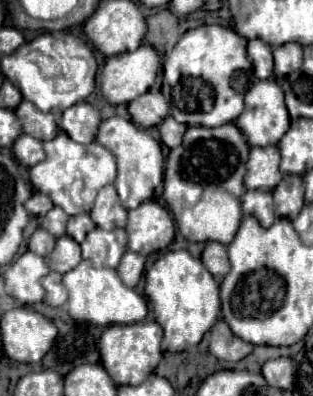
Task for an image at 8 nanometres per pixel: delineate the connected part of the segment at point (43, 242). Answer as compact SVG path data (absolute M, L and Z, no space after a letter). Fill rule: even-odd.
M37 229L33 235L31 235L31 239L29 239L29 251L33 251L33 253L39 253L41 257L47 257L49 253L51 253L51 249L55 247L55 237L49 233L49 231L45 231L45 229Z

